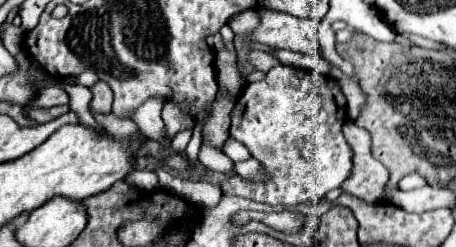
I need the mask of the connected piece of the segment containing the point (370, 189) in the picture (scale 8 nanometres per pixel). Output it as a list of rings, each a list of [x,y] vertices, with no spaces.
[[[347,122],[343,126],[343,134],[347,144],[353,150],[353,172],[341,185],[343,192],[359,196],[365,202],[383,200],[381,192],[389,180],[389,174],[387,174],[387,168],[383,168],[383,164],[379,164],[371,156],[369,132],[355,126],[353,122]]]

